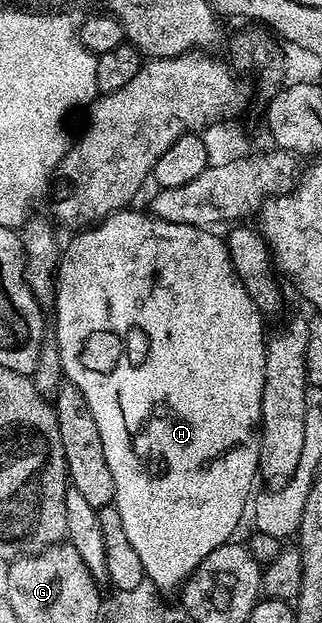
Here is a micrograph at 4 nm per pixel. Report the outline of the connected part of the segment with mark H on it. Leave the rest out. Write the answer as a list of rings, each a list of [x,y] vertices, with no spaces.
[[[125,208],[116,210],[87,228],[81,229],[64,246],[55,274],[56,336],[54,343],[60,351],[63,377],[74,383],[78,392],[86,396],[90,412],[94,412],[94,424],[98,424],[98,436],[102,436],[102,452],[106,452],[106,464],[110,464],[110,476],[114,476],[114,503],[118,516],[122,516],[122,528],[134,544],[138,560],[142,560],[145,579],[154,583],[160,592],[175,591],[218,548],[229,541],[240,526],[240,517],[250,506],[252,485],[258,482],[260,468],[260,417],[262,416],[262,388],[266,368],[265,315],[250,300],[242,280],[232,267],[228,243],[211,229],[190,224],[170,224],[170,220],[155,218],[150,212]]]

